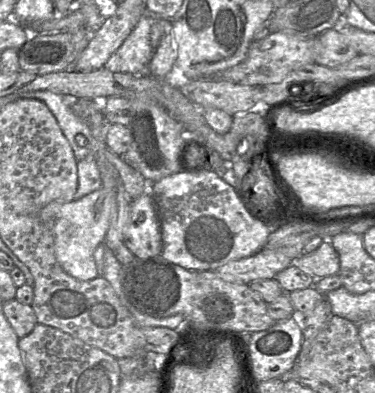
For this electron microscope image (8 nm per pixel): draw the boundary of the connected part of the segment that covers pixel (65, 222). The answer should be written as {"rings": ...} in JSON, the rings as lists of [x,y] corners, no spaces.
{"rings":[[[101,187],[79,200],[68,203],[52,202],[42,209],[41,218],[52,224],[54,230],[55,257],[70,276],[81,281],[93,280],[99,276],[94,251],[98,245],[104,244],[114,205],[114,191]]]}

